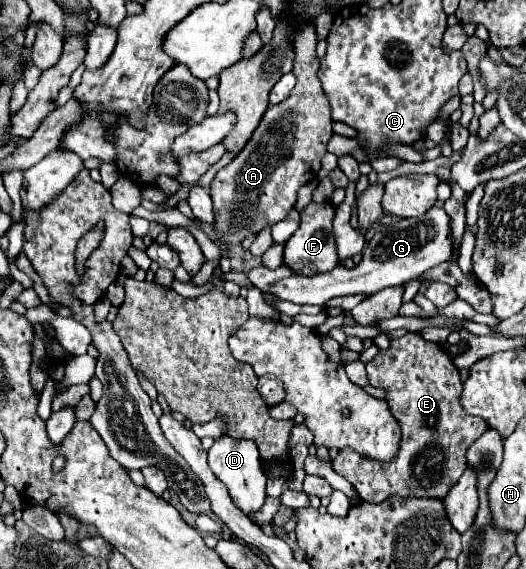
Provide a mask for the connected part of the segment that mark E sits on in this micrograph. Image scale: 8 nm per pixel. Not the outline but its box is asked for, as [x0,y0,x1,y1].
[333,332,489,504]

